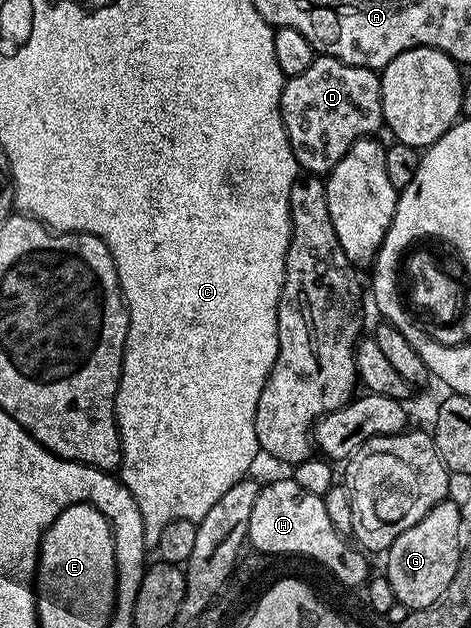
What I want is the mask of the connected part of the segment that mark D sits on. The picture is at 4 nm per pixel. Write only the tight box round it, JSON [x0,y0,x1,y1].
[279,56,384,176]

